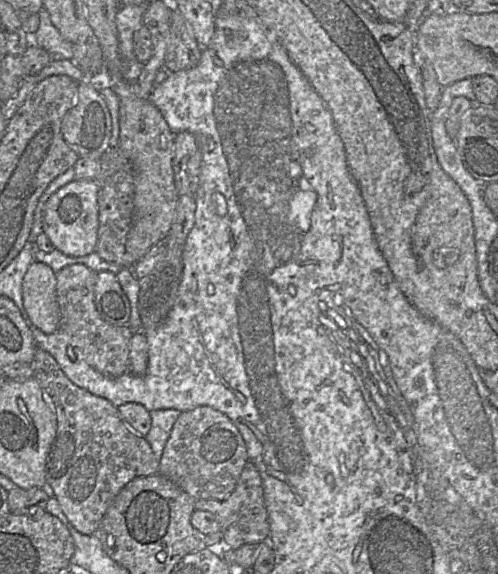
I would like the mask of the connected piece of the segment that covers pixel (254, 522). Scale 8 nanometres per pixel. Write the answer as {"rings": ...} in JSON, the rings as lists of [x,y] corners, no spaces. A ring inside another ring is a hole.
{"rings":[[[247,461],[237,485],[225,500],[196,500],[195,510],[212,513],[220,527],[223,537],[223,548],[236,550],[244,544],[260,544],[269,541],[270,526],[264,502],[264,492],[260,473],[256,466]]]}

